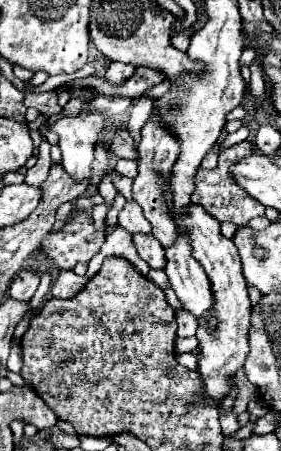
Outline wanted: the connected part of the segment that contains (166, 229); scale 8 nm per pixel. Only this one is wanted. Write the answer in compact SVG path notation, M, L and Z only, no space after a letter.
M151 115L149 121L145 123L143 131L141 131L141 143L139 143L139 175L133 181L133 199L143 207L143 213L147 217L147 221L153 225L153 235L159 239L159 243L163 247L171 245L177 237L177 229L175 229L175 221L169 215L169 209L165 205L163 199L163 191L165 191L165 183L169 179L169 169L173 167L173 161L179 155L179 141L159 123L159 115Z

